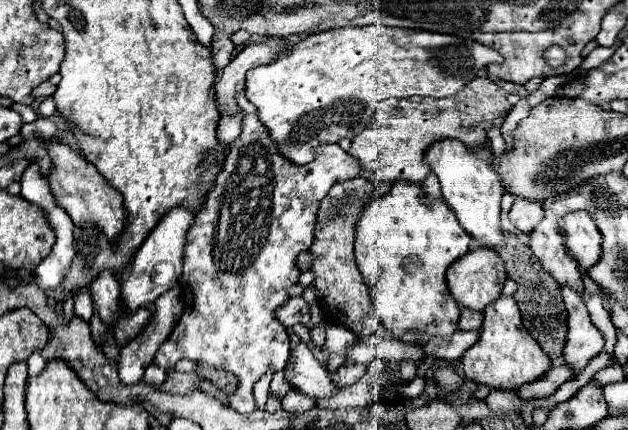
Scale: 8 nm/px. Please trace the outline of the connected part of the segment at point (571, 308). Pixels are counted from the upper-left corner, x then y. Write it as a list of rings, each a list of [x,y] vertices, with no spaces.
[[[567,285],[561,287],[561,295],[567,307],[567,325],[569,325],[563,357],[569,365],[573,365],[577,373],[587,365],[589,359],[593,359],[603,351],[605,337],[591,321],[583,295],[579,295]]]

